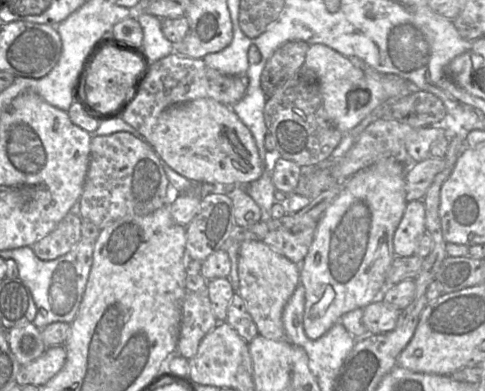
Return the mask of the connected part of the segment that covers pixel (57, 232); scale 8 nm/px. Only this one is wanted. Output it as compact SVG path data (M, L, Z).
M70 211L57 226L32 246L41 260L53 260L68 253L81 239L82 218Z

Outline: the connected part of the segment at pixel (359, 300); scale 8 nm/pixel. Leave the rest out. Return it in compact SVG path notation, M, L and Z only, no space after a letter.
M365 168L353 174L317 222L314 238L300 267L300 283L305 288L304 331L315 340L323 336L347 312L364 308L386 288L386 275L396 256L393 236L405 211L405 173L381 174Z

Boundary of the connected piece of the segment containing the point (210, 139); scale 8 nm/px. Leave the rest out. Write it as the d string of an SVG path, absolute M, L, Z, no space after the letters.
M199 98L165 109L153 128L151 145L162 163L193 183L247 185L264 171L249 128L232 107L211 98Z

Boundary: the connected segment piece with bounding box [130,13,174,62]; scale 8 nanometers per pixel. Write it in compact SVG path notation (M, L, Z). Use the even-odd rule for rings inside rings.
M146 13L130 17L136 18L143 29L143 42L140 48L152 62L164 58L174 51L174 44L162 32L162 19Z

